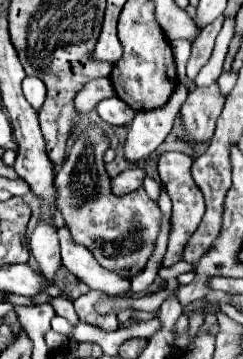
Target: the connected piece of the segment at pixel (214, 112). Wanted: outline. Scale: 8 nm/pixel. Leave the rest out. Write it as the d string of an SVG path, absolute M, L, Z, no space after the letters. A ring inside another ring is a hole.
M217 82L203 88L193 88L181 108L185 132L195 140L203 142L213 136L215 122L223 110L225 96L221 94Z

